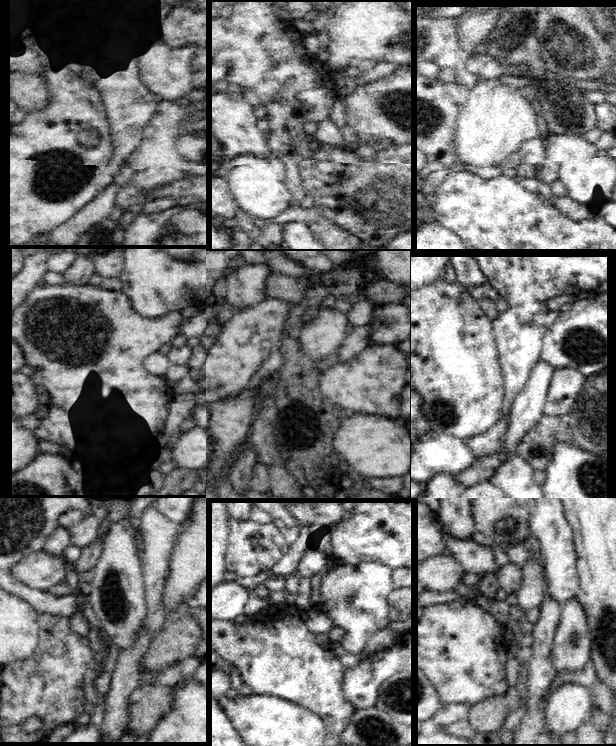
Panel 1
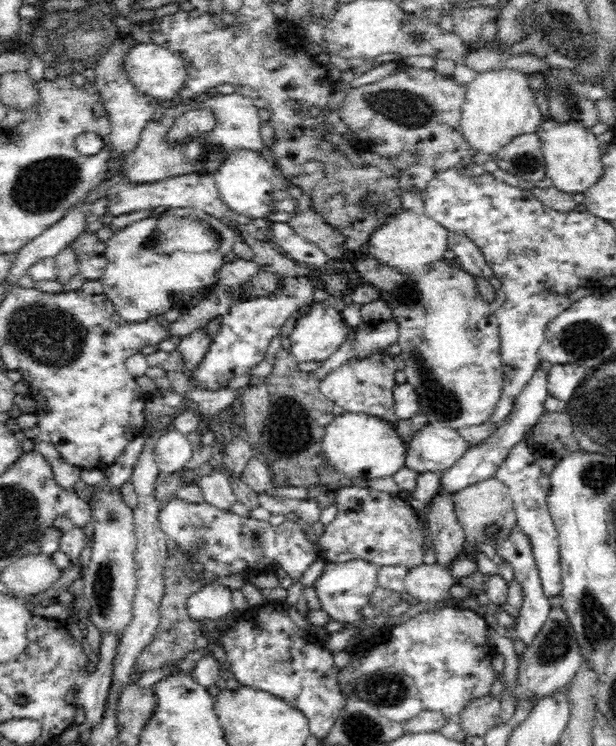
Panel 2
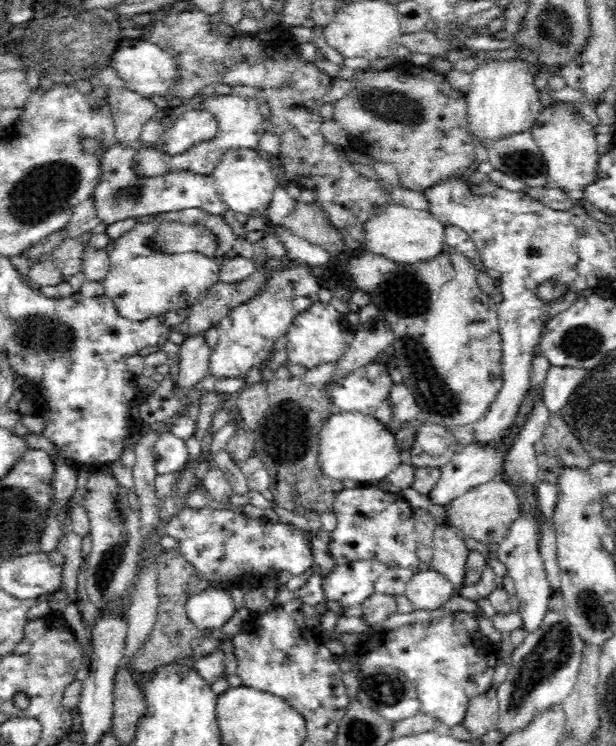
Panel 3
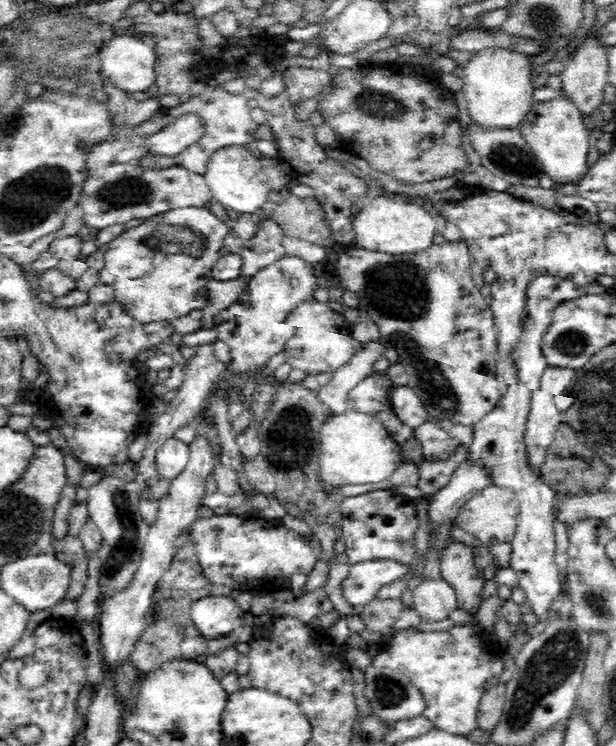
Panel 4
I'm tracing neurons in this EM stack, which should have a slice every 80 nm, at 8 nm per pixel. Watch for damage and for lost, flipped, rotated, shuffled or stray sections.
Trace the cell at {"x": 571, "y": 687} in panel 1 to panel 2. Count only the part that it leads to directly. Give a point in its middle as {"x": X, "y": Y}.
{"x": 544, "y": 727}

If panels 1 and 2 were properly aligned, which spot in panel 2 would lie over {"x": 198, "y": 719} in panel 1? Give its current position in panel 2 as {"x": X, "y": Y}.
{"x": 190, "y": 724}

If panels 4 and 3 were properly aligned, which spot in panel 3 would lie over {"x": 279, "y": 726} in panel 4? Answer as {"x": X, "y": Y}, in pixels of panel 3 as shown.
{"x": 272, "y": 724}

